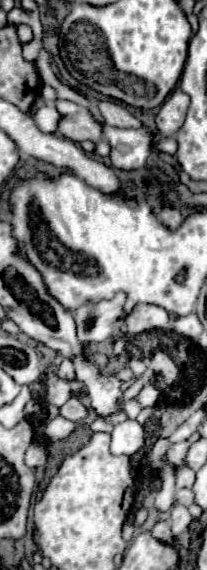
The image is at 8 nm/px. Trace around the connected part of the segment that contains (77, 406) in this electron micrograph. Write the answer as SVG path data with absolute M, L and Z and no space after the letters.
M73 394L65 404L63 404L63 408L61 408L61 412L63 412L63 418L69 418L69 420L73 420L73 422L85 422L85 418L89 416L89 408L81 402L81 398L77 396L77 394Z

